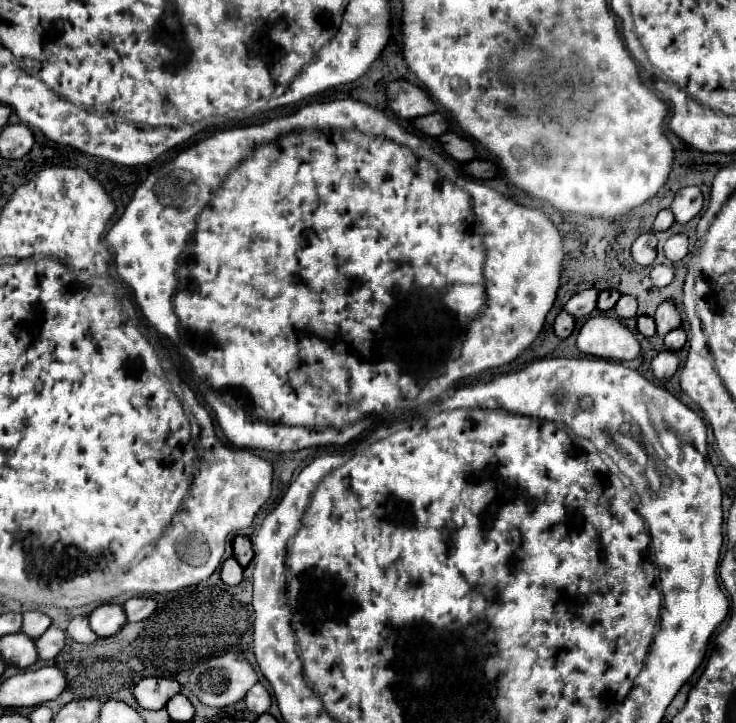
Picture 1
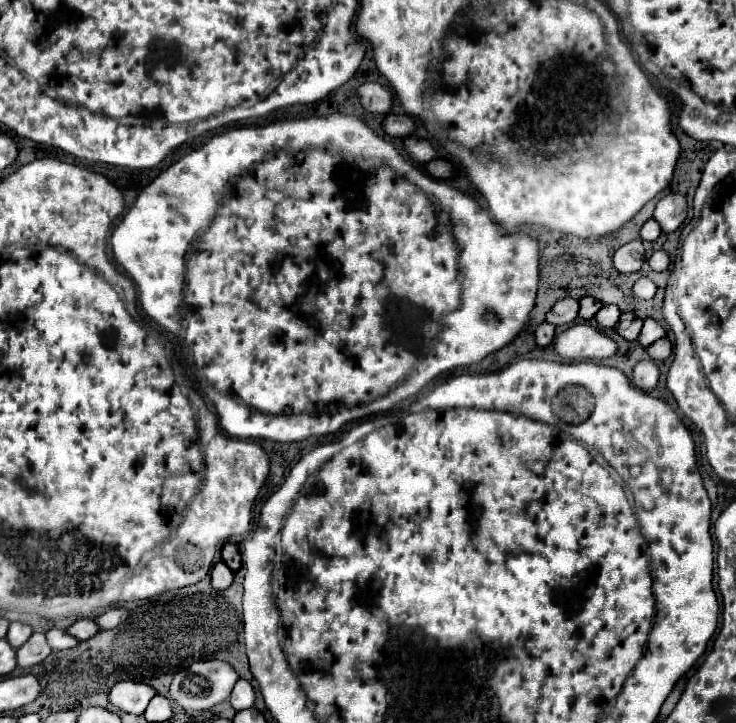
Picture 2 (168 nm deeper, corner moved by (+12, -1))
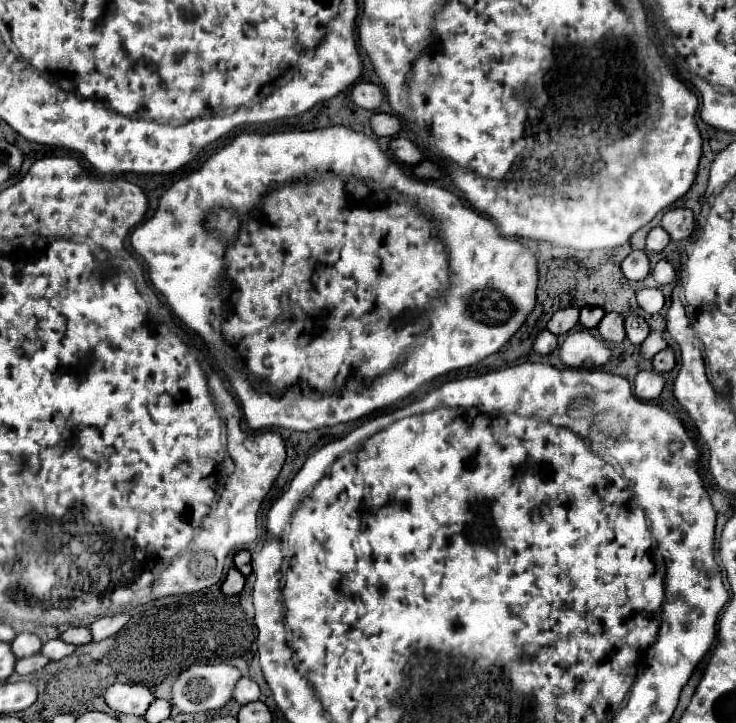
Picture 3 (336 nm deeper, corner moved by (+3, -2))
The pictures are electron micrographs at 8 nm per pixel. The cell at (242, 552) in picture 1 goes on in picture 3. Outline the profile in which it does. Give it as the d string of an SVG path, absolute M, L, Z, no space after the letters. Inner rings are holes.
M239 551L235 555L235 567L243 573L243 577L251 575L251 553L249 551Z

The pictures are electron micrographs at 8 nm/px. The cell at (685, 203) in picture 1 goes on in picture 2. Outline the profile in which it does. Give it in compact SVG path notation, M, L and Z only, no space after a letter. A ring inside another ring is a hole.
M672 192L660 198L654 210L654 218L658 220L662 232L666 234L678 230L680 224L686 220L686 214L688 214L686 198L682 194L672 194Z

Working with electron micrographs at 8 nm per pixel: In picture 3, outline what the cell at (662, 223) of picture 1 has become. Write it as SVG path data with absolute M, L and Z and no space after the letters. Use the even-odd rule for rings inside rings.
M655 227L655 229L651 229L649 235L647 235L645 249L647 249L647 251L653 251L653 253L661 253L667 243L669 243L669 235L667 235L661 227Z

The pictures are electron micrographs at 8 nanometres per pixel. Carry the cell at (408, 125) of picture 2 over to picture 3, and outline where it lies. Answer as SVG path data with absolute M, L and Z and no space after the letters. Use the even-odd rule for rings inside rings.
M375 113L371 117L371 129L377 137L393 137L401 129L401 121L395 115L387 113Z

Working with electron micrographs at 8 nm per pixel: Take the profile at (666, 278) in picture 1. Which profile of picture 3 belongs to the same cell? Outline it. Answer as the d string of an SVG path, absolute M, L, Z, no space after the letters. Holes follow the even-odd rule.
M641 289L641 291L637 291L637 303L645 313L653 315L653 313L661 311L665 297L663 297L661 289Z

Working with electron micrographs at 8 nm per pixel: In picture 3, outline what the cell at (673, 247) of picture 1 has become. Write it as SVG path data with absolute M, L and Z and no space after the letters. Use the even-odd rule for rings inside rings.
M659 261L651 275L655 277L655 281L659 285L667 285L667 283L671 283L675 279L675 269L673 269L673 265L669 261Z

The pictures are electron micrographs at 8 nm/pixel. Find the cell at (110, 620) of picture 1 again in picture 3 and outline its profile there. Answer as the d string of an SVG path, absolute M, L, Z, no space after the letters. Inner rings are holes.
M69 627L67 631L61 633L61 639L73 645L85 645L91 641L91 633L87 627Z

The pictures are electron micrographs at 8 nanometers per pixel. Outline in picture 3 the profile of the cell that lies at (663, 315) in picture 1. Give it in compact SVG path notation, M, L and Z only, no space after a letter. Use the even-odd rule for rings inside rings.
M651 333L643 343L641 343L641 357L643 359L653 359L659 351L663 351L667 347L665 339L661 337L661 333Z

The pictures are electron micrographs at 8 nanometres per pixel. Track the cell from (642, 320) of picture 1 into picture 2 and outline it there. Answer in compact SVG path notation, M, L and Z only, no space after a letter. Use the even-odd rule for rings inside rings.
M626 312L626 314L620 316L620 322L618 322L616 330L618 330L618 334L622 338L636 340L638 334L640 334L640 330L642 330L642 320L638 316L634 316L632 312Z

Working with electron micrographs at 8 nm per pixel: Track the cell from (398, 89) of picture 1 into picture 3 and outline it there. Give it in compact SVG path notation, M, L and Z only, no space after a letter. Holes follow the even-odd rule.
M358 81L351 87L351 99L357 107L375 111L383 101L383 91L379 85L373 85L367 81Z

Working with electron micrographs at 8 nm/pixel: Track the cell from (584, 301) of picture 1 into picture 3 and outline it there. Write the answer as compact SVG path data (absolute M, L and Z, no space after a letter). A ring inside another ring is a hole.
M565 307L565 309L559 309L551 321L547 323L547 329L553 333L553 335L565 335L569 333L575 325L579 323L579 307Z

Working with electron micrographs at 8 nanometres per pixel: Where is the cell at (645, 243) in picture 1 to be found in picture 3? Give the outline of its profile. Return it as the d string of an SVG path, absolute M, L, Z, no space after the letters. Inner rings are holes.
M633 251L629 257L623 259L621 271L631 281L643 281L649 275L649 259L645 251Z

